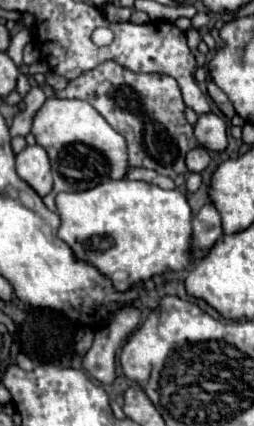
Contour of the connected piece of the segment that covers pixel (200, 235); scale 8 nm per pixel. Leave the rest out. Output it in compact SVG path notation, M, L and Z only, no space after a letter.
M206 203L194 217L194 255L202 257L222 237L220 213L212 203Z

